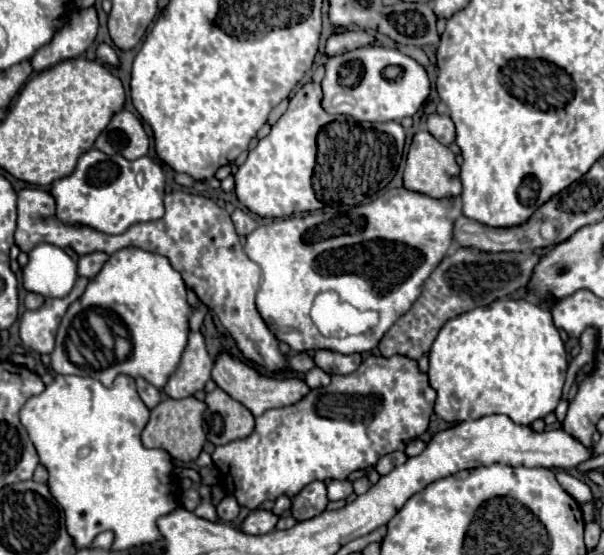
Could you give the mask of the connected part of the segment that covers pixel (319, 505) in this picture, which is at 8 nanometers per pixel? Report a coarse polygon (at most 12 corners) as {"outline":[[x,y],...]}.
{"outline":[[316,481],[292,499],[296,521],[312,519],[328,505],[326,485]]}

